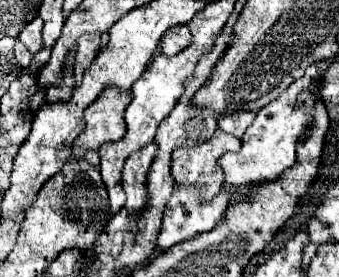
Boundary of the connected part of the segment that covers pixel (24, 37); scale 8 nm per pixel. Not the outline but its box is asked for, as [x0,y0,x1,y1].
[17,18,43,54]

